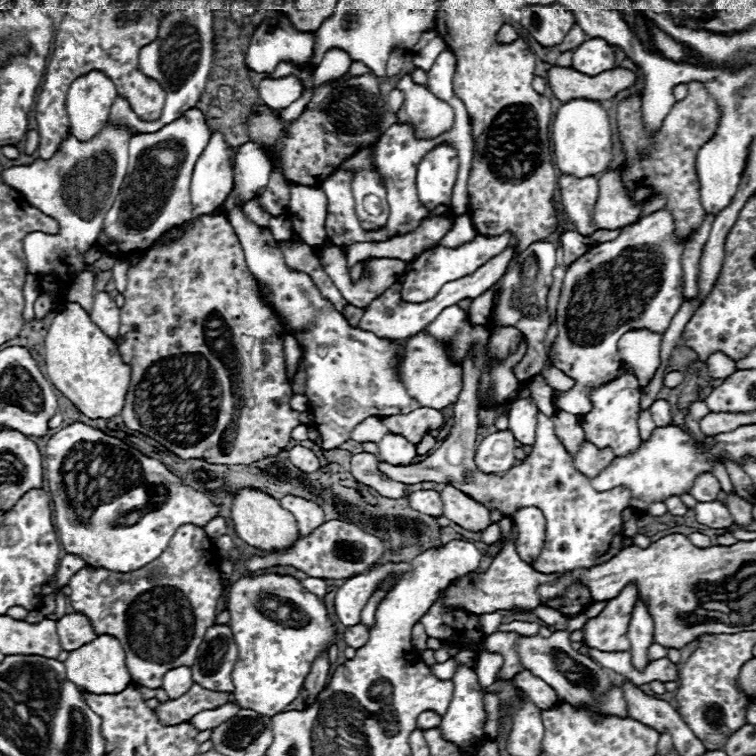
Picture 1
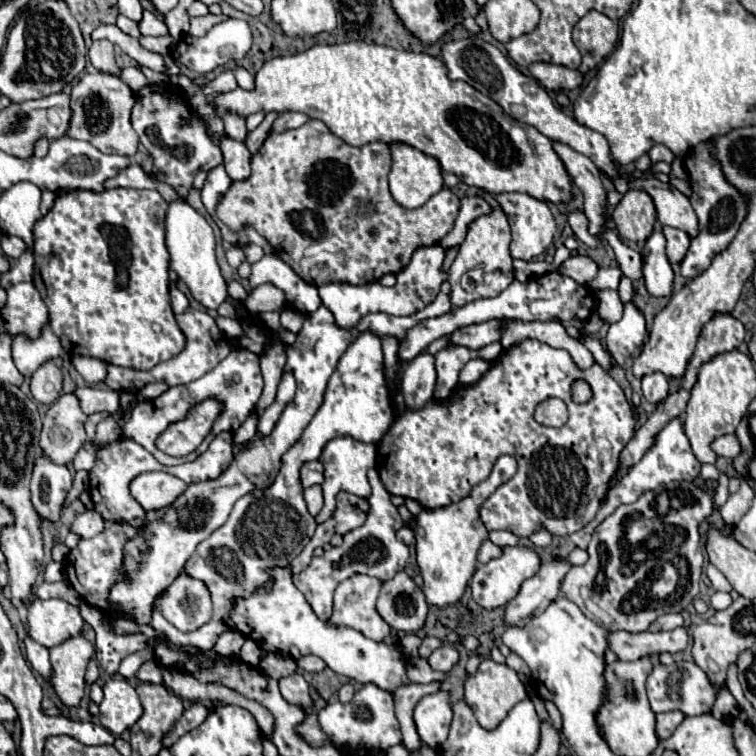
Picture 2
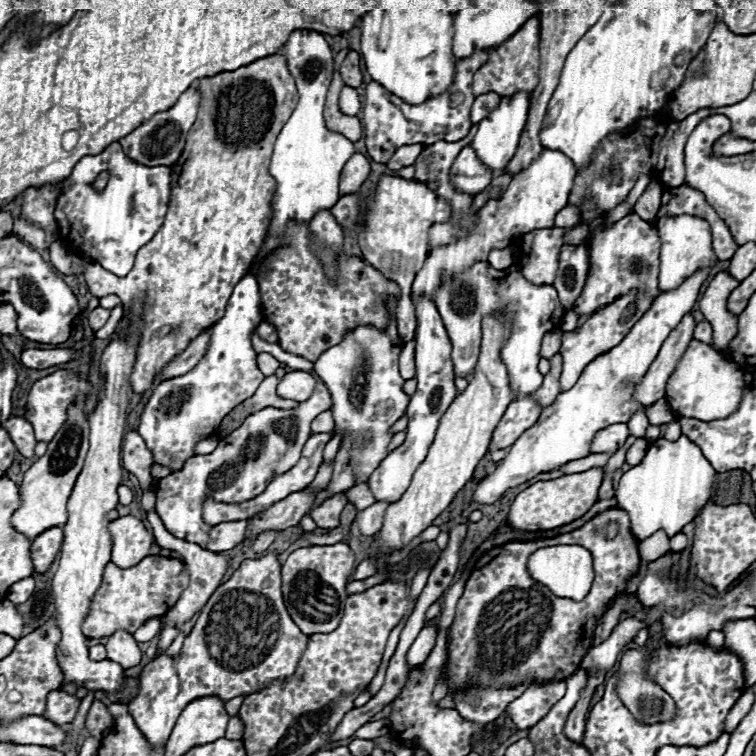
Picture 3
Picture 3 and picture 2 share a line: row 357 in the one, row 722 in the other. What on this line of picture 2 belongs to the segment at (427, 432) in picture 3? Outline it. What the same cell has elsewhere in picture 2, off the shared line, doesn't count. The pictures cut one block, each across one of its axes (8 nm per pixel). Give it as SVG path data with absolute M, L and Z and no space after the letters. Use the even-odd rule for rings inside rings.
M436 692L424 696L414 710L414 722L420 734L420 740L430 748L438 750L444 740L448 738L450 722L452 722L452 708L448 702L448 692Z

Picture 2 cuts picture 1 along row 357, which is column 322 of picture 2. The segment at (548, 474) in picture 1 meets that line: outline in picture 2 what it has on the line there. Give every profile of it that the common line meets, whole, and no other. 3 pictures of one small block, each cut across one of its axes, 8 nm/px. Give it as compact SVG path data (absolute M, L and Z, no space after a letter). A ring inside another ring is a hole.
M306 462L300 470L300 480L302 480L304 488L310 488L314 484L322 484L324 482L322 464L320 462Z

